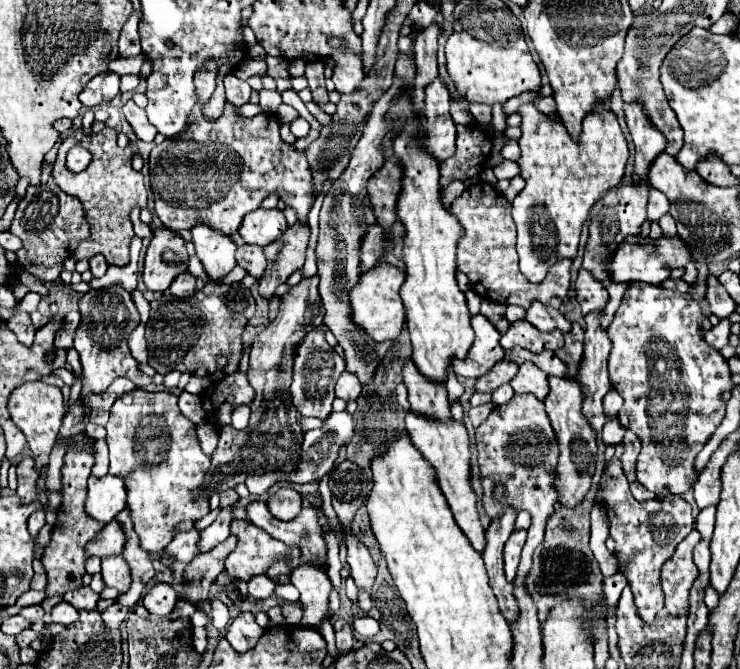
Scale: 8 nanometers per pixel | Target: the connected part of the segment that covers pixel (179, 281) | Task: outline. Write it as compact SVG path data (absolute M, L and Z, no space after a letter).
M181 273L171 283L171 295L177 299L185 299L187 295L195 295L197 291L197 279L191 273Z

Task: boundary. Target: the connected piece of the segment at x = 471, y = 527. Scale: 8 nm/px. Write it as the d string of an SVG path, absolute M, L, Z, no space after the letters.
M407 413L405 427L407 427L407 433L409 433L413 445L437 469L439 487L441 487L443 495L447 497L447 503L455 515L457 525L467 535L471 547L477 553L483 553L483 547L487 541L485 541L485 529L483 529L483 525L479 521L479 513L477 513L477 495L471 487L471 449L469 449L471 441L469 441L465 425L461 425L455 419L449 423L443 423L443 421L433 421L433 419L415 415L415 413Z

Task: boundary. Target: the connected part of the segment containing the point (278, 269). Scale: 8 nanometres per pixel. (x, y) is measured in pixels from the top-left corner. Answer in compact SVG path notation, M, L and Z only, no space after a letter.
M299 219L281 235L281 239L269 243L263 249L267 259L267 271L259 281L259 293L263 297L271 297L273 291L285 283L293 271L303 269L309 235L311 231L307 219Z

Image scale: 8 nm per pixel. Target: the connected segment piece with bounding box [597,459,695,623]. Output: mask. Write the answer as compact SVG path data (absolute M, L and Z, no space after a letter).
M613 459L611 465L605 469L597 499L607 511L611 523L611 537L615 539L615 557L619 559L619 571L627 577L627 585L633 593L637 615L643 619L643 623L653 623L655 613L663 607L659 571L663 563L671 559L675 547L693 529L695 521L691 515L691 505L679 495L673 495L665 501L655 501L655 505L641 505L631 495L629 481L623 473L619 459Z

